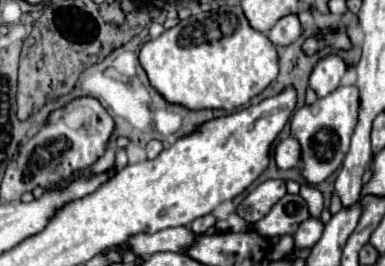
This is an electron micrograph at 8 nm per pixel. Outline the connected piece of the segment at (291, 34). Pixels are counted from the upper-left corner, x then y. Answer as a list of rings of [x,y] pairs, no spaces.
[[[285,16],[283,20],[279,20],[279,24],[275,24],[275,28],[271,28],[269,32],[269,40],[277,46],[289,46],[293,44],[297,38],[301,36],[301,26],[299,26],[299,18],[297,16]]]

